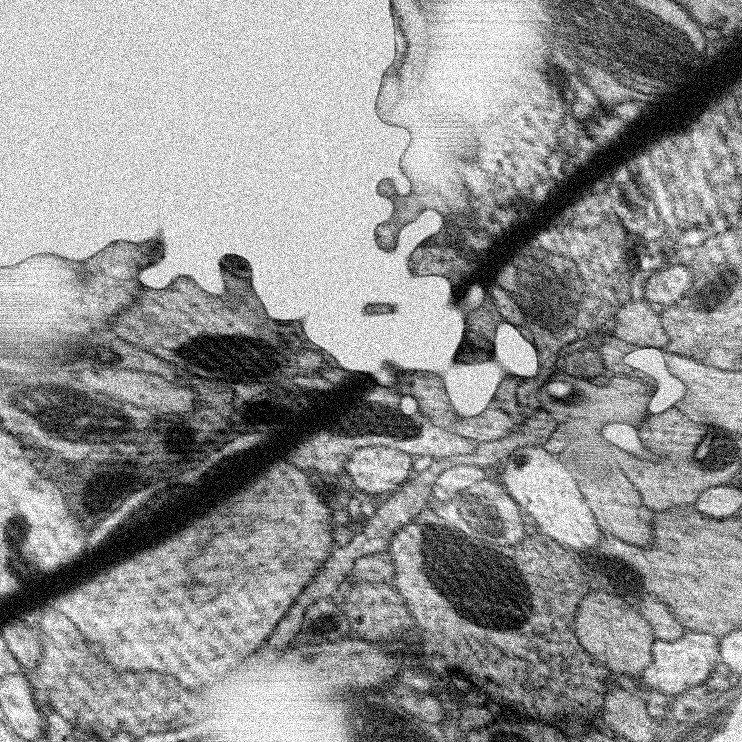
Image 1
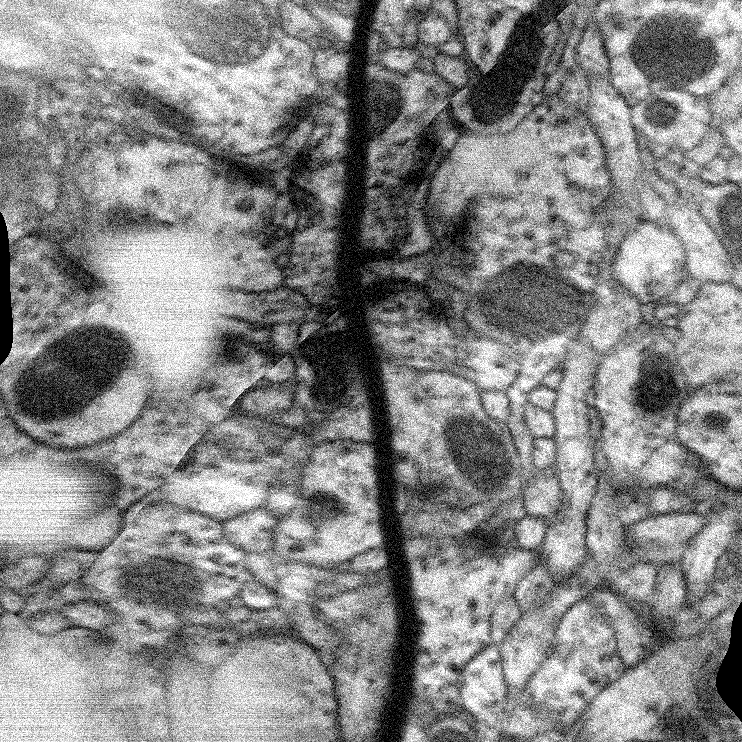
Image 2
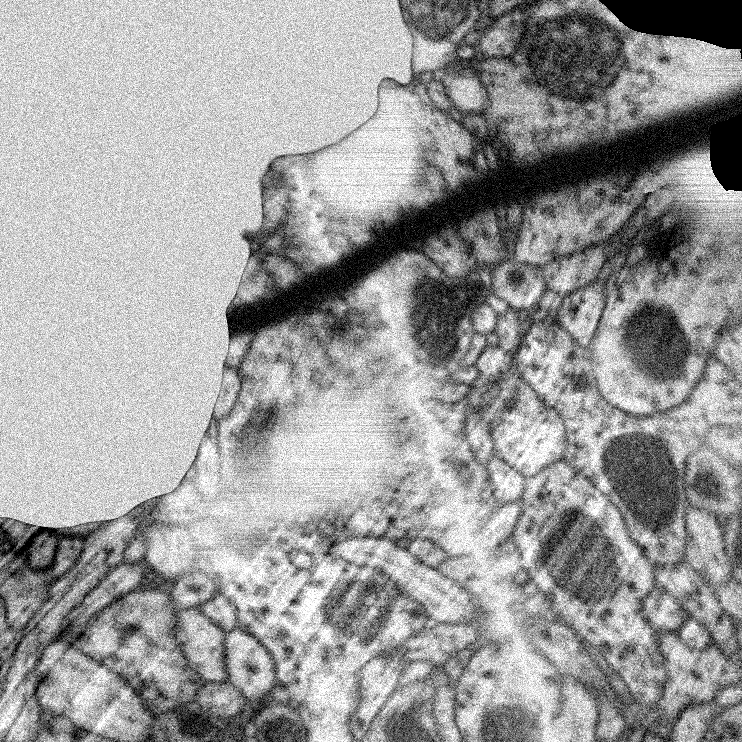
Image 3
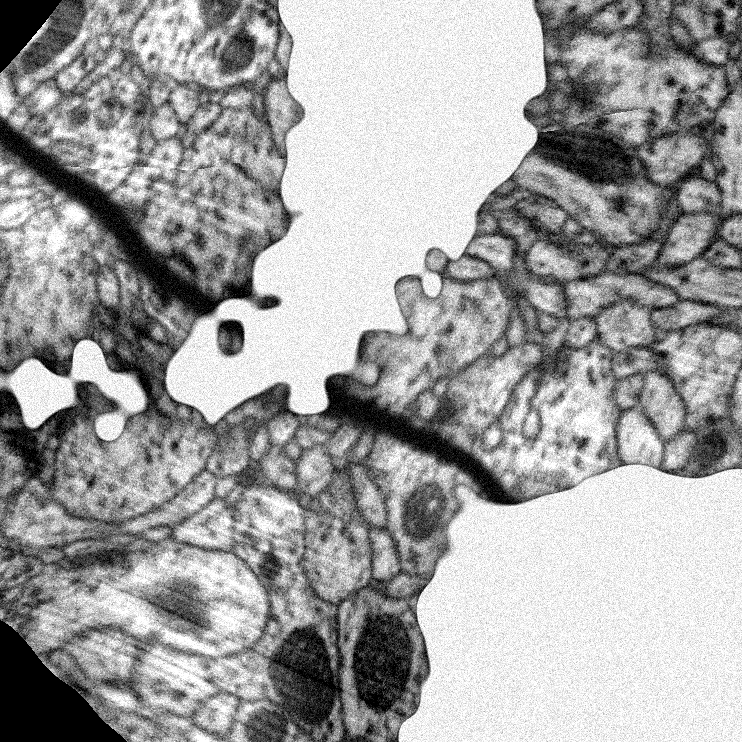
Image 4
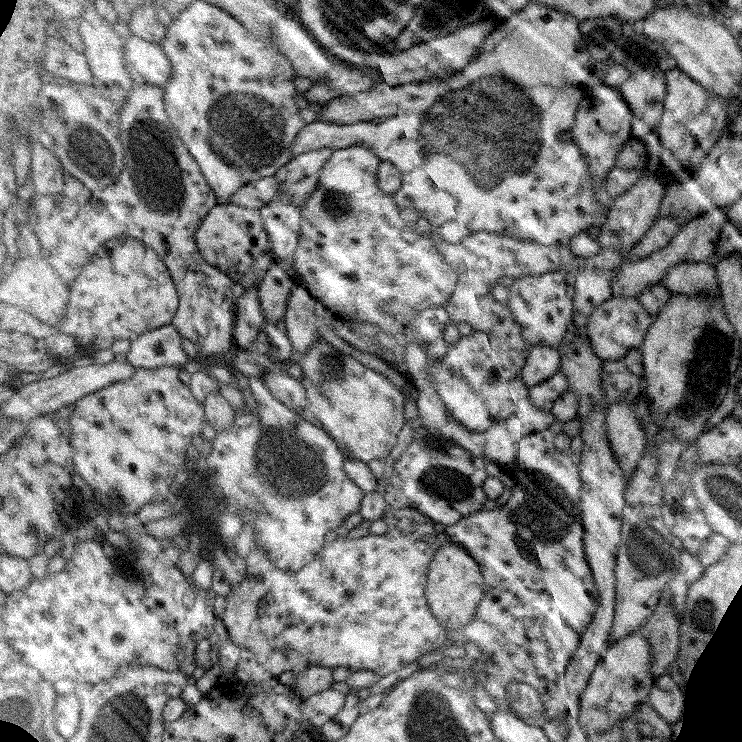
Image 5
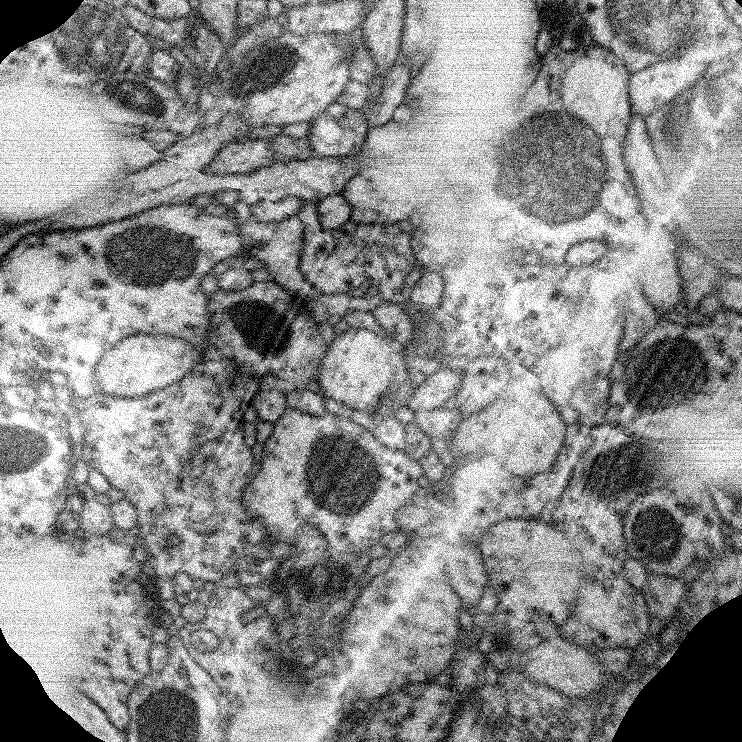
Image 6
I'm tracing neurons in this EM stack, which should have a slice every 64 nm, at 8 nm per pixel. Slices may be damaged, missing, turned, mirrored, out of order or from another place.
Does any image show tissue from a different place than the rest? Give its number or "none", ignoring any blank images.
1

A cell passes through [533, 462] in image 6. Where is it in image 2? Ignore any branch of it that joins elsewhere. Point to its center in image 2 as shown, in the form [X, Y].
[247, 458]

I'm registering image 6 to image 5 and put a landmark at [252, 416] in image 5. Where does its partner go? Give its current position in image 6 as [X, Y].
[389, 487]

